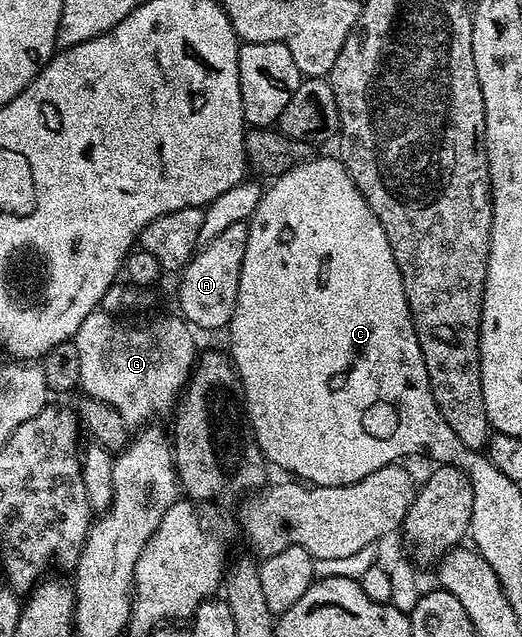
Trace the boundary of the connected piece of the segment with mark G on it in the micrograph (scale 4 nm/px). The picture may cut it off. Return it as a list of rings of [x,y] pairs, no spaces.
[[[104,310],[87,314],[72,342],[79,352],[80,391],[99,402],[107,402],[107,406],[113,406],[123,414],[125,424],[136,426],[144,422],[145,416],[152,414],[153,408],[157,412],[168,413],[176,405],[181,389],[189,381],[197,363],[199,347],[193,341],[194,329],[180,315],[161,316],[146,324],[124,324],[121,320],[124,319]]]

